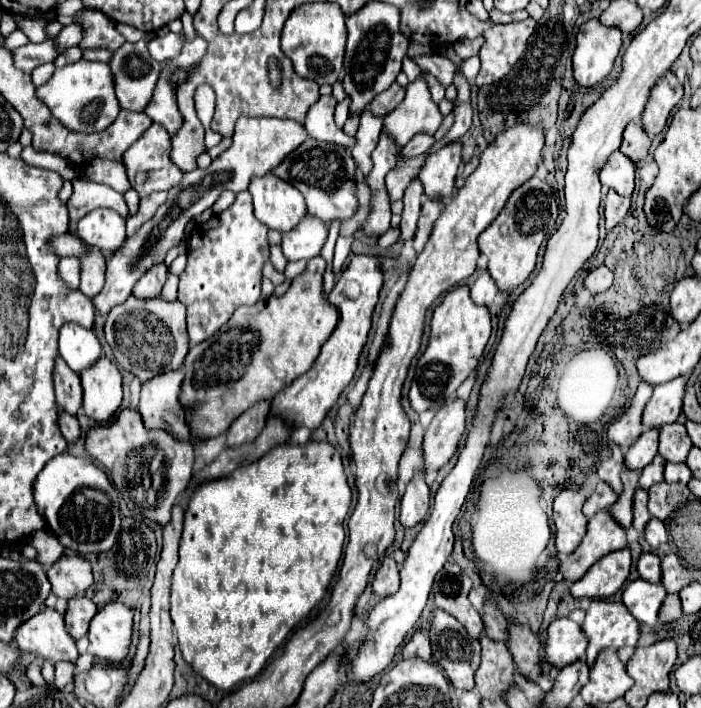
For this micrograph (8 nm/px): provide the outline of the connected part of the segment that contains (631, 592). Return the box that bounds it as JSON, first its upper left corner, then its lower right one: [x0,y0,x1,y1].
[623,579,667,627]

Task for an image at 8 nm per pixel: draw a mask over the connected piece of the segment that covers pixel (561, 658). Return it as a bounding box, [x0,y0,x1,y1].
[545,617,587,669]

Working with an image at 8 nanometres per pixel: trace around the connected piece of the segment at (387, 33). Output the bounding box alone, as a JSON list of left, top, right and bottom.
[343,3,409,111]

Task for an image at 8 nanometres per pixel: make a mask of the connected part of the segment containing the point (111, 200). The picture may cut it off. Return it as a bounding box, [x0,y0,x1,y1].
[67,179,127,223]

